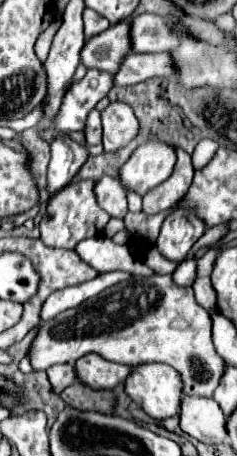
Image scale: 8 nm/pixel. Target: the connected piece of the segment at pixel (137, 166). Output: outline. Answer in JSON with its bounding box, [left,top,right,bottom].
[120,142,176,196]

